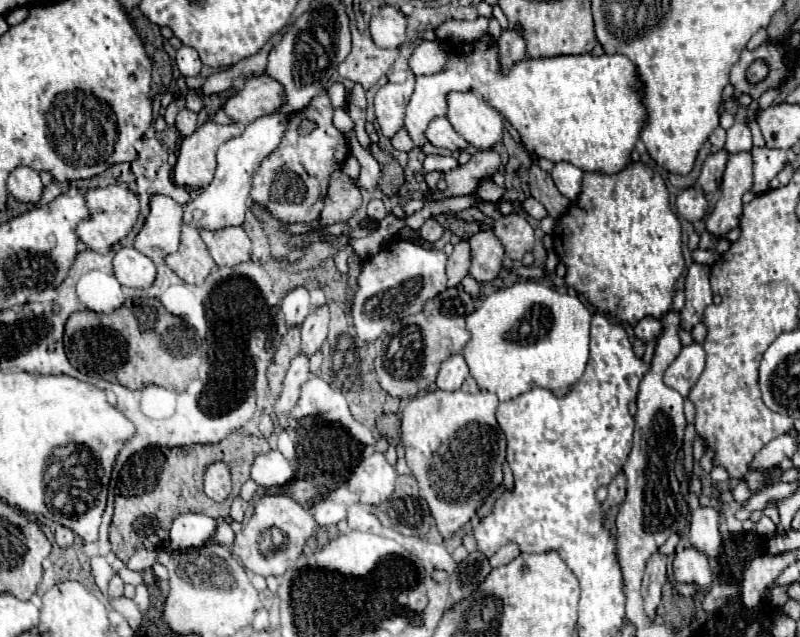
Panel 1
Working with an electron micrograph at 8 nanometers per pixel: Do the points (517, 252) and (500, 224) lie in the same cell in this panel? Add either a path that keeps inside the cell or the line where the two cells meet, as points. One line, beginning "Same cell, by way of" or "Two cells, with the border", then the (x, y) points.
Same cell, by way of (506, 237)

